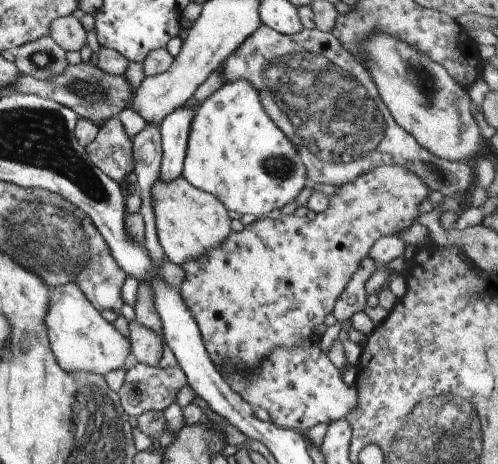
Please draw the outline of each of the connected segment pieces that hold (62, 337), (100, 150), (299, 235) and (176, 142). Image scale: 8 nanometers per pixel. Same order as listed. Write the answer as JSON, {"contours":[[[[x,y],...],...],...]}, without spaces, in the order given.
{"contours":[[[[72,282],[61,287],[51,287],[44,325],[51,352],[64,371],[89,371],[104,377],[108,372],[123,369],[125,358],[131,352],[129,339],[105,321],[77,284]]],[[[117,116],[104,121],[84,150],[105,176],[120,185],[126,182],[126,175],[133,170],[132,142],[123,132]]],[[[380,165],[370,170],[368,173],[363,173],[353,182],[348,182],[341,185],[340,190],[328,198],[328,205],[322,213],[315,213],[313,220],[307,222],[303,228],[293,228],[293,220],[291,215],[289,218],[282,219],[278,217],[271,219],[267,216],[258,218],[253,223],[245,225],[240,232],[231,231],[226,239],[222,240],[217,247],[213,247],[206,252],[206,255],[195,260],[186,260],[179,266],[183,271],[183,282],[179,285],[178,293],[182,297],[183,304],[189,309],[193,320],[197,323],[200,335],[203,339],[204,349],[207,356],[211,359],[214,366],[219,369],[220,363],[226,361],[234,365],[237,369],[242,369],[242,372],[249,377],[259,366],[260,363],[268,356],[272,349],[281,347],[291,350],[300,341],[316,340],[313,336],[313,330],[323,322],[323,318],[327,314],[331,314],[334,309],[335,301],[346,287],[347,281],[354,275],[355,269],[358,267],[360,260],[368,254],[371,245],[383,235],[395,235],[409,225],[415,223],[414,218],[419,214],[417,206],[426,199],[428,188],[417,178],[415,173],[398,167],[397,165]]],[[[189,105],[177,107],[159,124],[162,159],[157,179],[170,181],[182,174],[185,147],[195,108]]]]}

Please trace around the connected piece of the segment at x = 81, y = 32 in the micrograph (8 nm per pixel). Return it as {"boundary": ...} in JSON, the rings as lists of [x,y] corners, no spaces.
{"boundary":[[[71,15],[52,20],[49,25],[48,36],[64,51],[79,51],[85,46],[86,31],[79,19]]]}

